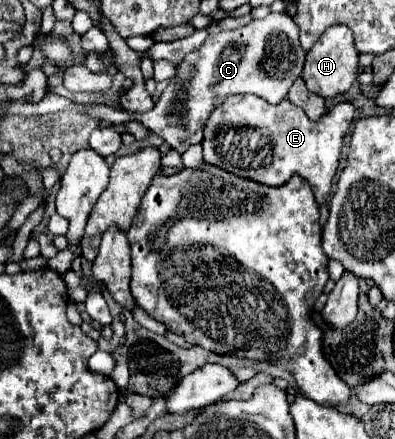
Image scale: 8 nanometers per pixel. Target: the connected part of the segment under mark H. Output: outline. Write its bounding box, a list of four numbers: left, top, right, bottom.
[302,26,358,98]

